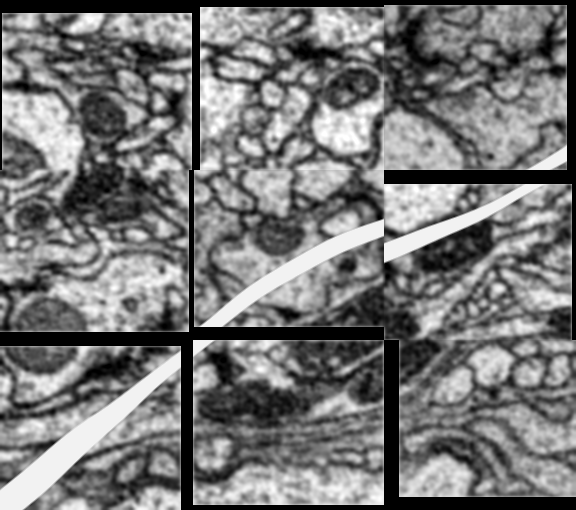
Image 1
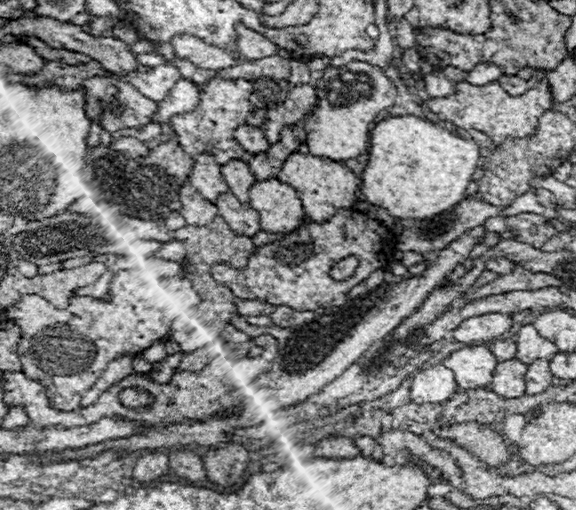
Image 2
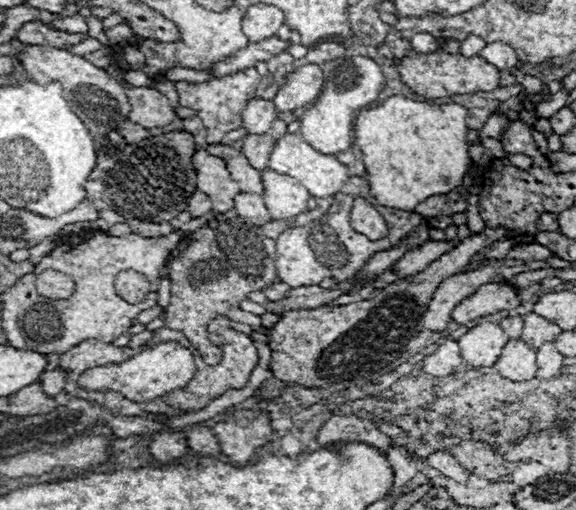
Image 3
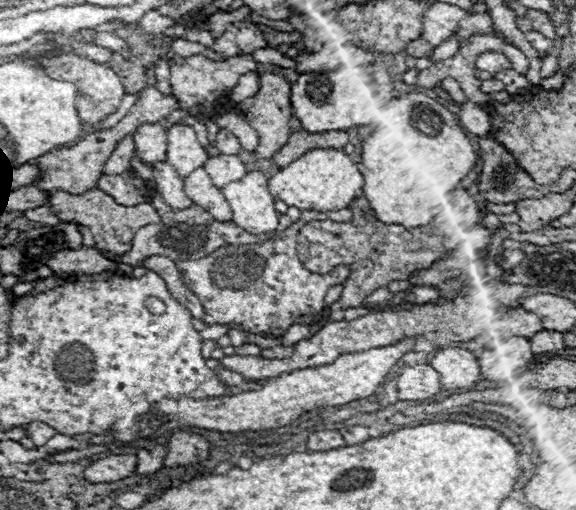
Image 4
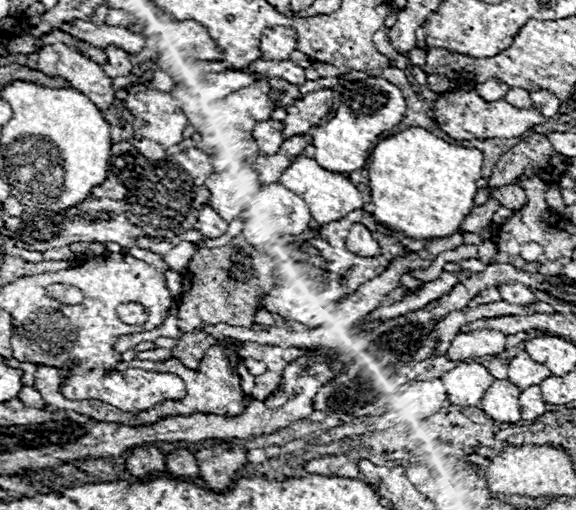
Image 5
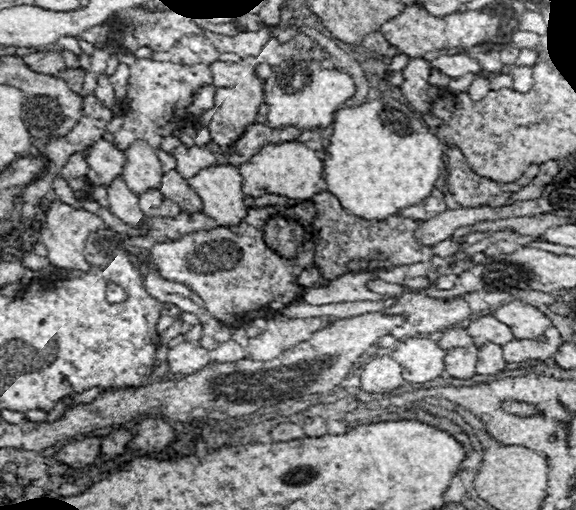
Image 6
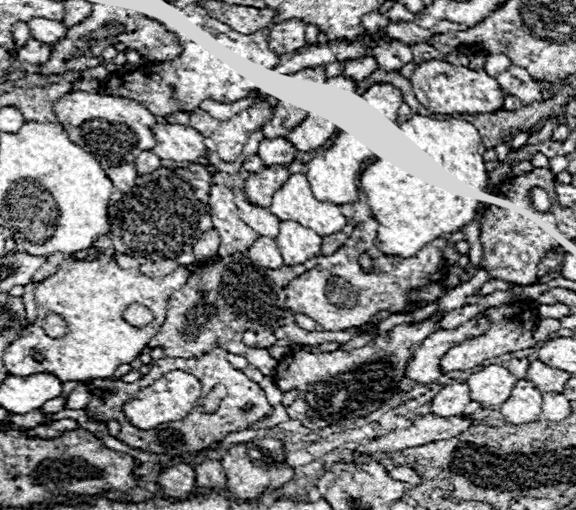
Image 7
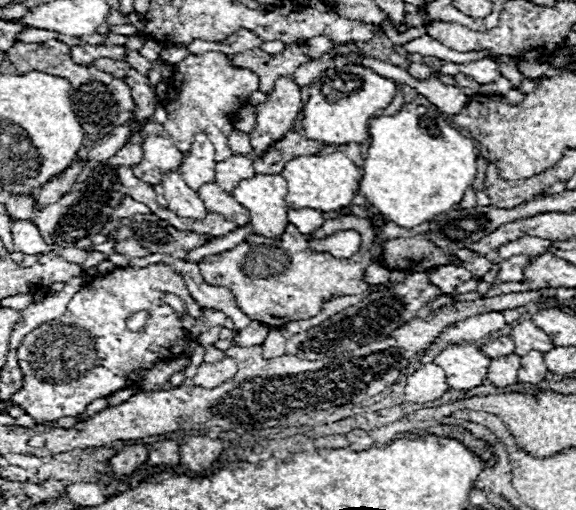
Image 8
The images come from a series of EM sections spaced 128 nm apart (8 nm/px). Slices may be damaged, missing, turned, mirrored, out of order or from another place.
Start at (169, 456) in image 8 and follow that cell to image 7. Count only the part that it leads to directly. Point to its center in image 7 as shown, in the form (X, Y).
(209, 475)

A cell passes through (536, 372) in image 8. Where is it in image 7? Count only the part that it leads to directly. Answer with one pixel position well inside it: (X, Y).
(556, 408)

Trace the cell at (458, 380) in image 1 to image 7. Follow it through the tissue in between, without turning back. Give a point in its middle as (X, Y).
(450, 402)

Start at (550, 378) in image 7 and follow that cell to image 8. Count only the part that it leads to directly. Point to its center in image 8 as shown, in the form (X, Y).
(528, 338)

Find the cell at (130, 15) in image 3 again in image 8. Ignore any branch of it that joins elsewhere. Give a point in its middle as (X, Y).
(268, 67)

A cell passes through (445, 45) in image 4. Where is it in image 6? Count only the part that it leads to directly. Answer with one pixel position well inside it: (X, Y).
(415, 77)

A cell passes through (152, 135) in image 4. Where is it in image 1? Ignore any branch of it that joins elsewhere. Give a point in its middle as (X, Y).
(162, 169)

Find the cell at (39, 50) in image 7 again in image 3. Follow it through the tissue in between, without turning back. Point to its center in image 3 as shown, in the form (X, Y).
(31, 32)

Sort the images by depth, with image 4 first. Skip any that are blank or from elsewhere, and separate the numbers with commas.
4, 6, 8, 1, 2, 5, 3, 7

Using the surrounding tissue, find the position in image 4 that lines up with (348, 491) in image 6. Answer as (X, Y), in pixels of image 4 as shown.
(391, 502)

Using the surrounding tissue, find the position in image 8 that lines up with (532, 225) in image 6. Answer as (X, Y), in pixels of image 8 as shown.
(568, 228)

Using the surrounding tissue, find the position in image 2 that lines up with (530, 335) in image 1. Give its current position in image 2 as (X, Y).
(524, 305)

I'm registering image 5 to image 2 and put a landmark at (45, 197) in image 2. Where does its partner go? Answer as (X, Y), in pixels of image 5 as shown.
(49, 181)

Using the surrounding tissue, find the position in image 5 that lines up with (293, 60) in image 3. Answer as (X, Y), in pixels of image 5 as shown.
(314, 83)

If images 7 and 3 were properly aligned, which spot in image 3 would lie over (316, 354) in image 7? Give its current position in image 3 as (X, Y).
(317, 314)

